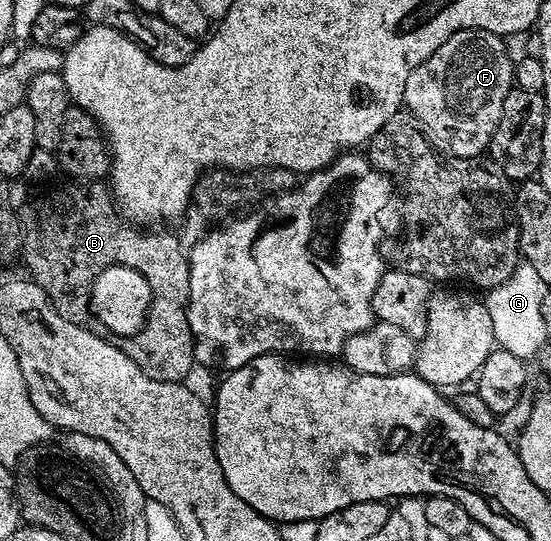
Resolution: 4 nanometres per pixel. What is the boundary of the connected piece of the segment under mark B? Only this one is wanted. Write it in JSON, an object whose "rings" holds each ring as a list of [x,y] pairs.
{"rings":[[[75,181],[67,183],[64,189],[55,189],[52,193],[47,193],[44,197],[35,197],[27,206],[22,206],[21,220],[23,223],[23,251],[21,261],[27,264],[30,280],[35,281],[41,287],[41,291],[47,293],[47,298],[50,299],[52,307],[63,316],[69,319],[69,323],[77,323],[78,325],[86,325],[93,332],[102,334],[104,327],[98,319],[92,316],[91,312],[91,288],[94,285],[94,280],[97,279],[100,272],[110,265],[124,265],[125,267],[135,268],[148,280],[149,287],[152,289],[152,301],[149,319],[144,323],[143,329],[137,331],[131,337],[114,338],[114,345],[118,347],[125,355],[129,355],[129,359],[133,359],[133,363],[137,363],[137,367],[141,367],[141,371],[145,371],[145,375],[149,375],[158,381],[178,381],[180,383],[188,380],[187,376],[191,373],[191,368],[196,368],[195,360],[195,340],[193,339],[193,331],[189,327],[189,319],[187,318],[187,300],[189,299],[189,267],[191,266],[188,254],[185,252],[185,245],[178,241],[171,233],[166,233],[166,228],[163,227],[140,227],[121,216],[120,210],[117,208],[117,202],[108,186],[103,181]]]}

